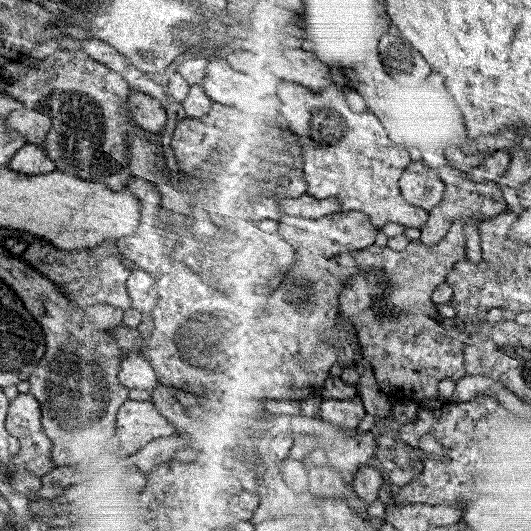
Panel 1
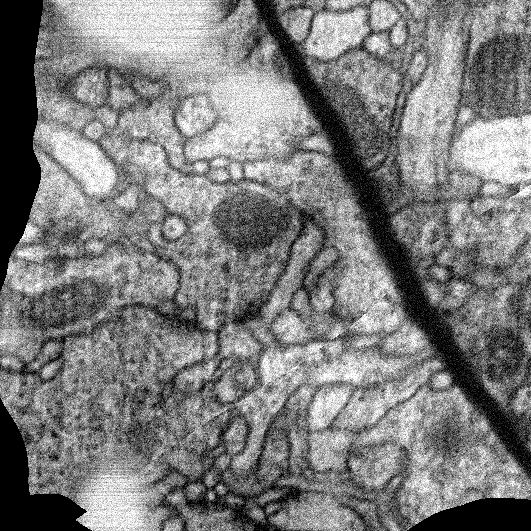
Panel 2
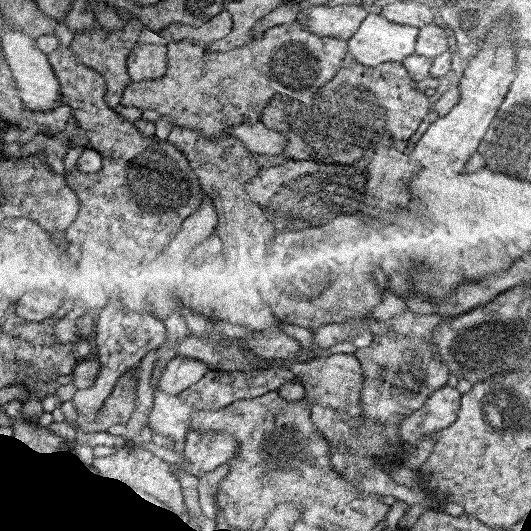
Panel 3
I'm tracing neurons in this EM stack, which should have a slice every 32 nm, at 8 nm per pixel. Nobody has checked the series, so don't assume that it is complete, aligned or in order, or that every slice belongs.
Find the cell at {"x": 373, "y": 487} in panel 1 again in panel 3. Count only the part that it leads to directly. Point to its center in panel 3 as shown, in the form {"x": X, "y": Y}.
{"x": 84, "y": 373}

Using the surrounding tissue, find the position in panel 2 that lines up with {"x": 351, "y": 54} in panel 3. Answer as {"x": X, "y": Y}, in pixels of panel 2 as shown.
{"x": 310, "y": 56}

